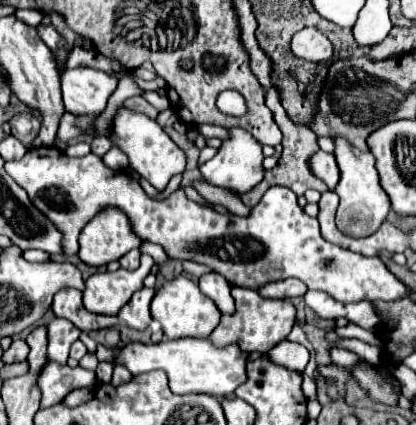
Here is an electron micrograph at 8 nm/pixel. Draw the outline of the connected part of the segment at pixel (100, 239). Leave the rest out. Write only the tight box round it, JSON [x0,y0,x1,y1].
[78,207,140,267]

